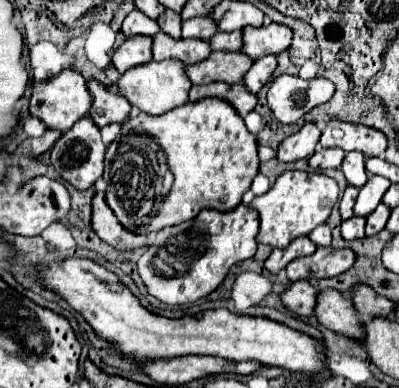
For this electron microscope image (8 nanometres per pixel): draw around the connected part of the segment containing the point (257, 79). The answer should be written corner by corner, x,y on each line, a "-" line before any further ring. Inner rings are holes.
259,58
243,76
243,84
247,86
249,92
257,94
263,88
263,84
271,78
275,68
277,68
277,58

